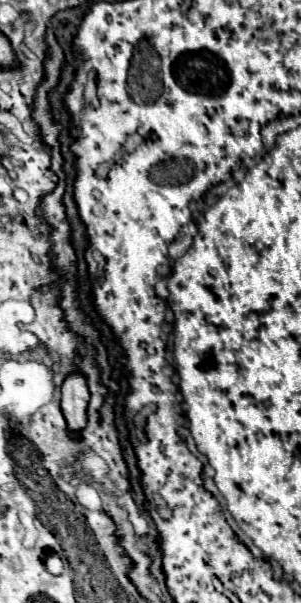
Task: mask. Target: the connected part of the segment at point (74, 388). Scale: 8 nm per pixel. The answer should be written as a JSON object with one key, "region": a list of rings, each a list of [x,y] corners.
{"region":[[[69,376],[63,382],[61,388],[61,410],[65,414],[67,426],[71,430],[81,430],[87,424],[87,402],[89,402],[89,390],[85,386],[83,376]]]}

